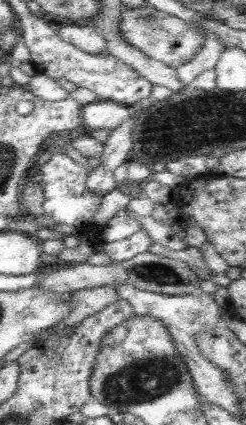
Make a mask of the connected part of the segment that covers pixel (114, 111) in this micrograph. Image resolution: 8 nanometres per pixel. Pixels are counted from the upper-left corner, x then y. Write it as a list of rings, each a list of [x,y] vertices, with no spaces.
[[[95,101],[83,107],[82,122],[84,130],[105,129],[111,134],[132,115],[129,107],[113,101]]]

